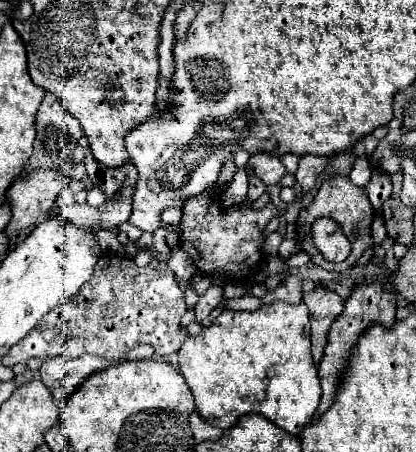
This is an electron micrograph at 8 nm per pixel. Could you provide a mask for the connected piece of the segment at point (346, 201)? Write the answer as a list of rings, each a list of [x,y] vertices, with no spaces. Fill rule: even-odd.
[[[331,177],[331,179],[325,179],[325,181],[323,181],[323,185],[321,185],[321,189],[317,191],[313,203],[307,205],[307,207],[303,209],[303,213],[299,213],[299,219],[297,219],[297,239],[299,239],[301,249],[307,251],[311,257],[315,257],[315,263],[317,263],[317,265],[329,267],[329,269],[335,269],[335,271],[341,271],[341,269],[353,267],[355,261],[363,255],[363,251],[373,245],[371,223],[373,223],[373,207],[371,207],[371,203],[369,203],[369,199],[367,199],[365,189],[353,185],[347,177]],[[319,217],[335,219],[335,223],[343,229],[345,237],[347,237],[349,243],[351,243],[351,255],[349,255],[343,263],[339,263],[339,265],[335,265],[335,263],[331,265],[331,263],[327,263],[325,259],[321,259],[321,255],[319,255],[319,251],[315,249],[313,241],[309,241],[309,227],[311,227],[313,221],[319,219]],[[355,227],[359,229],[359,233],[353,233]]]

